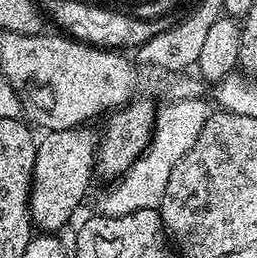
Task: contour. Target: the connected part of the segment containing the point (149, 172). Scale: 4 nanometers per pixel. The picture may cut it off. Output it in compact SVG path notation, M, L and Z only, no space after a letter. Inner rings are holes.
M198 98L196 100L174 100L172 102L166 103L166 108L163 107L158 111L157 114L157 126L153 133L153 143L150 144L149 148L145 151L145 153L134 162L131 167L125 172L125 175L120 177L119 182L114 183L117 184L113 189L110 190L109 193L106 194L105 197L102 198L101 201L98 202L96 211L103 216L122 216L123 214L131 214L135 210L147 210L148 208L160 209L161 207L161 199L164 196L164 190L167 188L168 179L171 178L171 170L175 170L175 166L179 162L179 158L183 158L183 154L187 154L187 150L191 150L191 146L195 146L195 138L199 138L199 130L203 130L203 126L207 122L207 118L211 114L211 108L208 108L207 105L204 104L204 99Z

